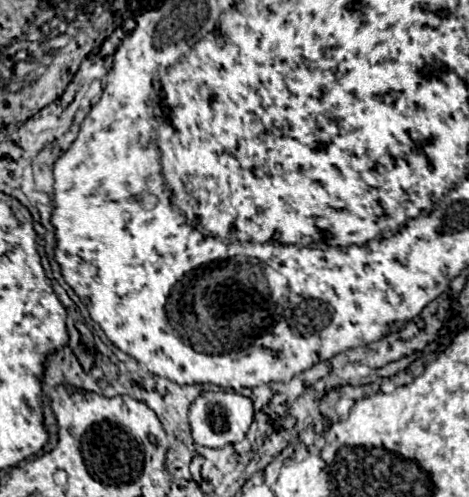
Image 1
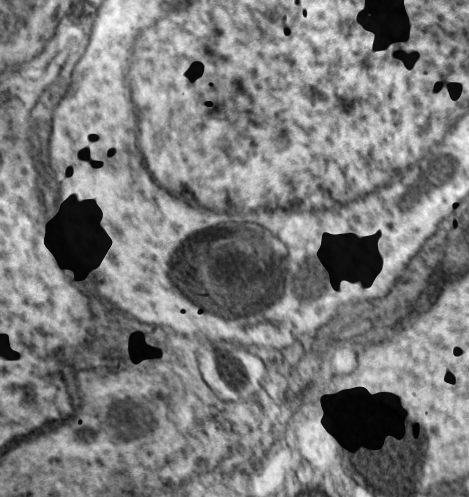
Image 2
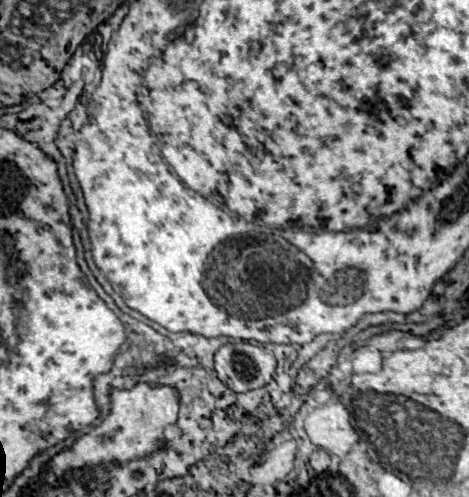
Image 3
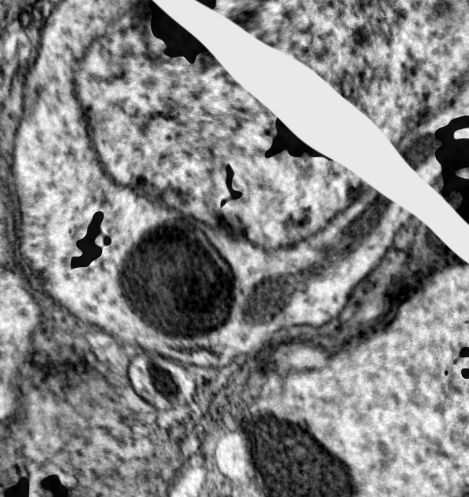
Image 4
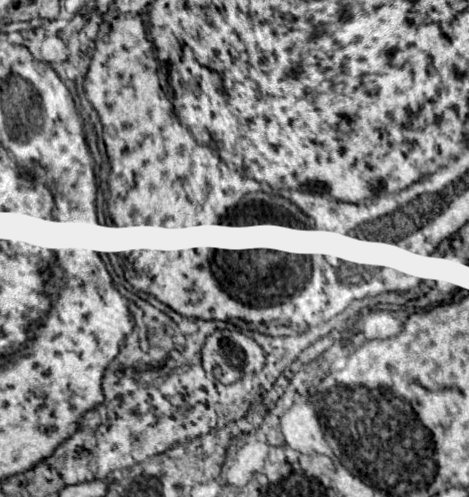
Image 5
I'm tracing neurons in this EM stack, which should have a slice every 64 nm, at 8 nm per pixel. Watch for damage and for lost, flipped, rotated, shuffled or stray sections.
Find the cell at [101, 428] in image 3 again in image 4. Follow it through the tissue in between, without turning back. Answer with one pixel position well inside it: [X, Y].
[41, 437]

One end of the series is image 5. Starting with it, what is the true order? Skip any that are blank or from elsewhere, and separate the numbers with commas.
5, 4, 3, 2, 1

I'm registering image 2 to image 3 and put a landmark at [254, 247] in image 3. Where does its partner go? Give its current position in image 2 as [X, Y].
[227, 238]

